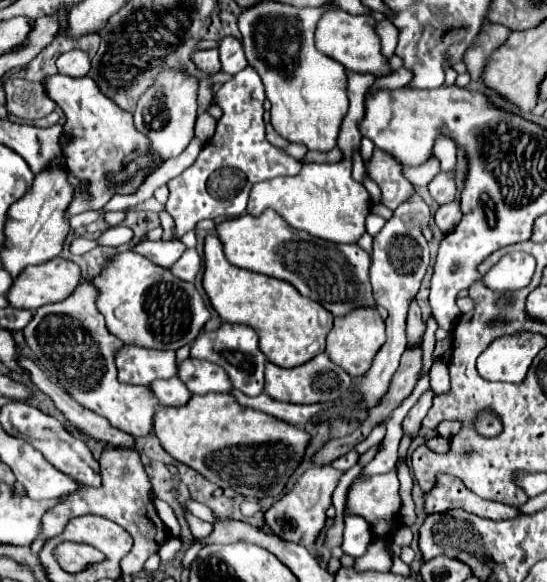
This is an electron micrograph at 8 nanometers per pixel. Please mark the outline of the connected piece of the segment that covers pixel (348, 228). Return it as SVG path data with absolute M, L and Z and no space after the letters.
M346 71L346 93L350 99L350 109L344 117L344 125L340 129L338 147L342 151L342 161L338 163L308 163L302 165L300 173L294 177L276 177L268 181L260 181L252 187L248 213L260 217L266 209L274 209L280 213L292 227L312 233L312 237L320 237L332 243L356 243L360 235L366 231L364 221L370 213L370 195L368 191L352 179L352 155L360 149L362 133L358 123L364 117L364 95L374 83L374 75L370 73L354 73Z

